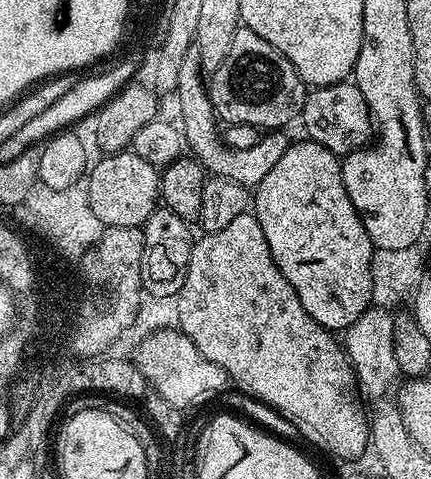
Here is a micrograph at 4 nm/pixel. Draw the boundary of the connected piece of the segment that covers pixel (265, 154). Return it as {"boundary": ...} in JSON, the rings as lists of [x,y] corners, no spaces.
{"boundary":[[[195,40],[189,42],[188,49],[185,50],[177,82],[180,116],[178,119],[181,121],[181,131],[190,155],[198,160],[204,173],[241,182],[241,186],[254,190],[261,182],[261,178],[265,178],[265,174],[269,174],[269,170],[273,170],[275,163],[285,154],[289,143],[289,137],[286,136],[288,133],[283,130],[268,131],[260,135],[257,146],[249,146],[249,150],[233,150],[224,144],[215,110],[211,107],[209,88],[205,83],[205,73],[201,66],[201,49]]]}

